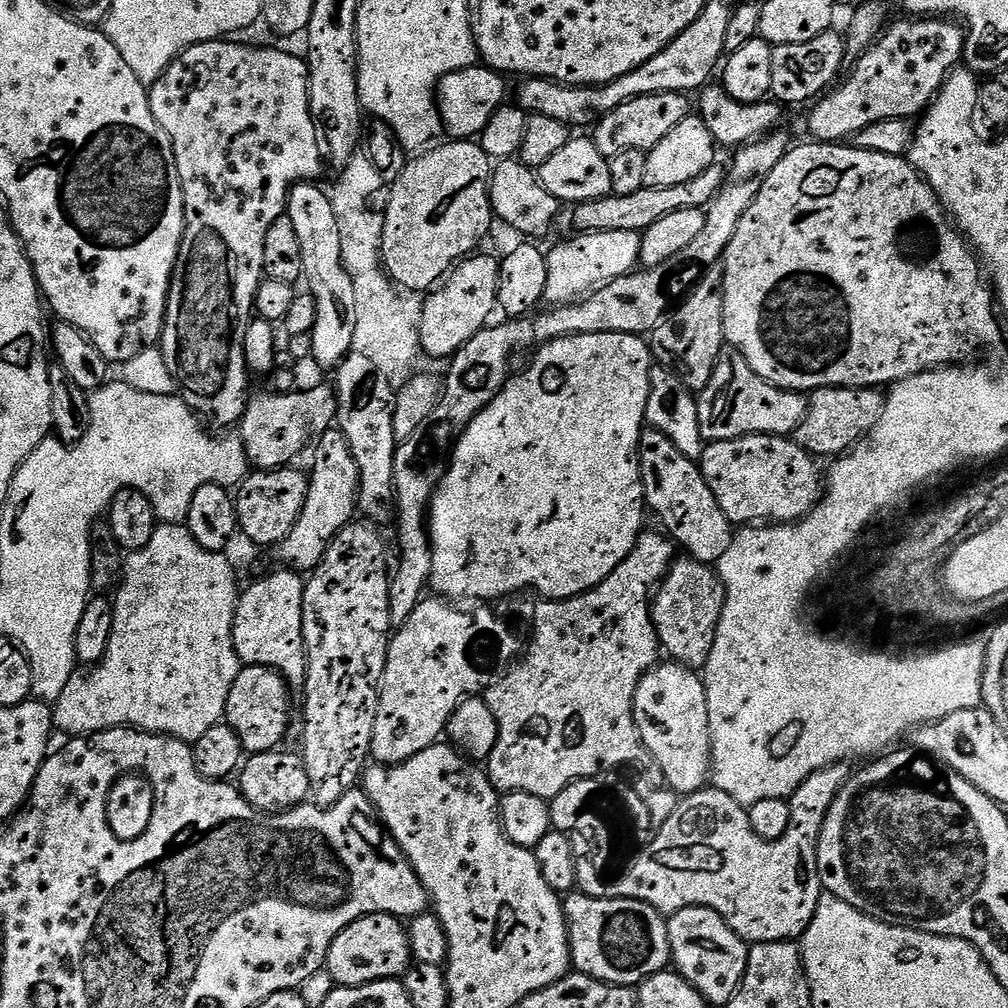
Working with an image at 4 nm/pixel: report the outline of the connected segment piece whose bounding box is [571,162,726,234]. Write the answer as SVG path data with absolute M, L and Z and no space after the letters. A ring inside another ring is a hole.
M723 163L711 164L698 178L690 178L690 182L681 182L679 186L658 186L637 190L635 194L618 194L607 196L575 205L571 209L572 224L577 233L586 232L613 232L626 230L643 234L647 228L654 226L654 222L666 218L666 214L674 214L674 210L694 210L695 208L707 209L708 203L718 194L724 185L726 168Z

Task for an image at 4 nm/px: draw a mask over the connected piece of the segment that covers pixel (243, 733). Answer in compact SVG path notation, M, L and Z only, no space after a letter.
M257 664L241 667L234 686L230 686L230 698L226 698L224 720L238 734L245 753L274 752L283 745L280 743L292 720L291 695L288 683L272 668Z

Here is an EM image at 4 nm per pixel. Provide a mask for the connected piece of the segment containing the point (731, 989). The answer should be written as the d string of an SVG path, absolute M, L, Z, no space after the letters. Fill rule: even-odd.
M683 908L671 913L667 921L675 971L690 982L710 1006L728 1005L746 974L749 945L709 908Z

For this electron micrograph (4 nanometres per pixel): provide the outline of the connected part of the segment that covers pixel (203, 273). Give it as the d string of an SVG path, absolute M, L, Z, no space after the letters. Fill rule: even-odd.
M228 38L211 40L190 46L178 59L164 71L162 78L150 86L148 101L150 110L166 130L166 138L170 138L170 146L174 150L174 162L178 170L178 178L184 195L184 233L180 243L180 253L176 259L176 268L172 272L172 281L166 302L166 318L164 329L160 335L158 347L166 358L166 366L170 366L170 374L174 374L177 385L187 393L187 402L197 416L209 425L217 424L220 428L239 425L244 418L248 392L248 360L244 357L244 348L248 339L248 324L254 318L254 301L260 281L264 275L264 247L266 234L278 217L285 215L288 207L288 192L295 184L316 182L326 169L326 152L322 147L322 137L317 129L312 111L310 110L310 94L308 93L308 65L303 59L291 56L280 48L251 48L248 44L231 44Z

